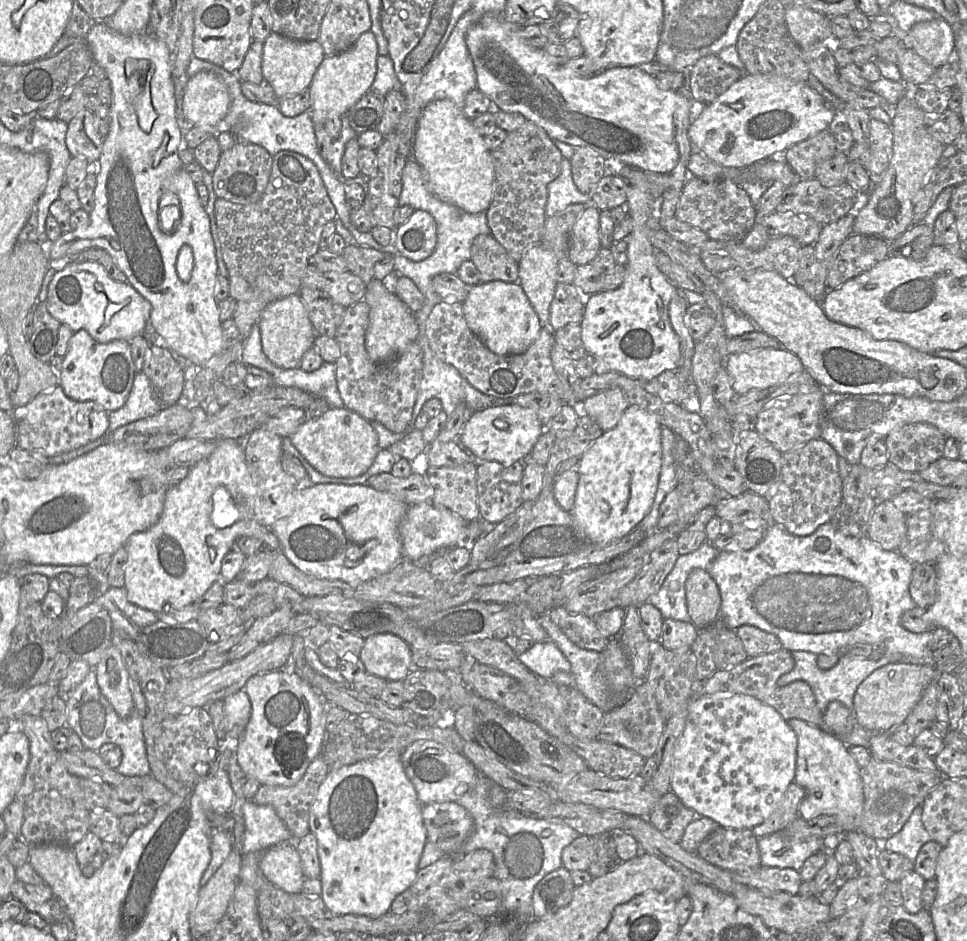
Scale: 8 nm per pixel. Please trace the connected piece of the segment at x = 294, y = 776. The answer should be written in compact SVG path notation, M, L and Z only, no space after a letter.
M280 669L250 677L243 690L249 697L252 710L235 751L239 766L245 776L256 779L260 785L282 787L295 785L309 764L322 752L328 710L325 696L313 689L299 674L287 673Z

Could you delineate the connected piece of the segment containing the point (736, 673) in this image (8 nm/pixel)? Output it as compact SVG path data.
M781 649L770 654L748 657L737 666L726 670L716 670L708 679L699 685L696 695L712 695L718 692L731 692L752 696L762 703L773 707L785 720L800 719L818 727L823 726L823 714L819 710L814 693L810 686L802 680L794 681L785 686L777 684L783 674L790 672L795 661L790 651Z

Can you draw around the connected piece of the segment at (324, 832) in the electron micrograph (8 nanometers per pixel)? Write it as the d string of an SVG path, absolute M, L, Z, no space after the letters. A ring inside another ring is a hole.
M389 751L373 760L360 761L344 766L335 772L329 773L320 785L313 804L309 810L309 831L317 840L317 853L320 862L321 894L324 904L336 914L354 914L378 917L390 912L393 900L407 890L416 880L419 870L418 863L427 842L427 831L422 818L423 806L418 799L416 790L409 780L401 761L402 752Z

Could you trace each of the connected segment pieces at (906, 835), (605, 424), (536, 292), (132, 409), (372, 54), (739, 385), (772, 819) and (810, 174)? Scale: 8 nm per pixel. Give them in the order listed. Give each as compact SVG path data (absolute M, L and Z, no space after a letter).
M918 805L898 833L879 842L882 849L902 854L914 863L921 847L932 840L923 826L922 813L922 805Z
M618 388L607 389L583 401L583 408L603 432L613 429L629 406L625 394Z
M542 242L530 247L518 262L518 283L538 315L541 327L552 335L555 331L550 322L550 305L558 283L558 264L553 251Z
M143 371L136 372L132 389L125 404L118 410L108 413L109 432L129 423L157 415L163 406L160 404L150 380Z
M371 31L363 33L347 51L324 58L309 87L313 124L325 125L328 118L344 116L368 91L377 72L378 46Z
M763 348L728 356L725 368L737 395L765 389L804 370L800 359L787 349Z
M792 782L770 817L751 829L753 834L760 838L785 829L793 820L799 817L799 804L803 796L804 790Z
M837 111L830 128L790 146L784 152L784 159L801 179L808 180L815 178L815 169L819 163L838 153L847 153L854 145L854 138L845 117L841 111Z

